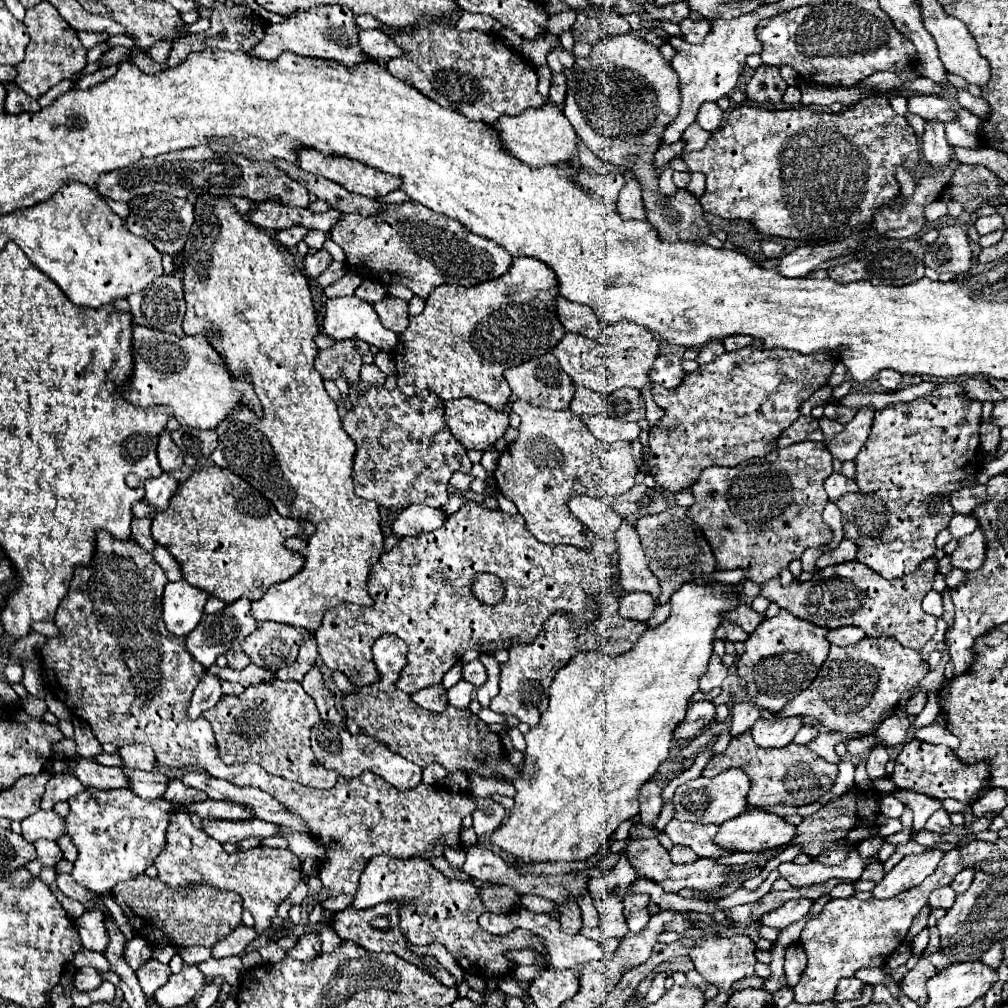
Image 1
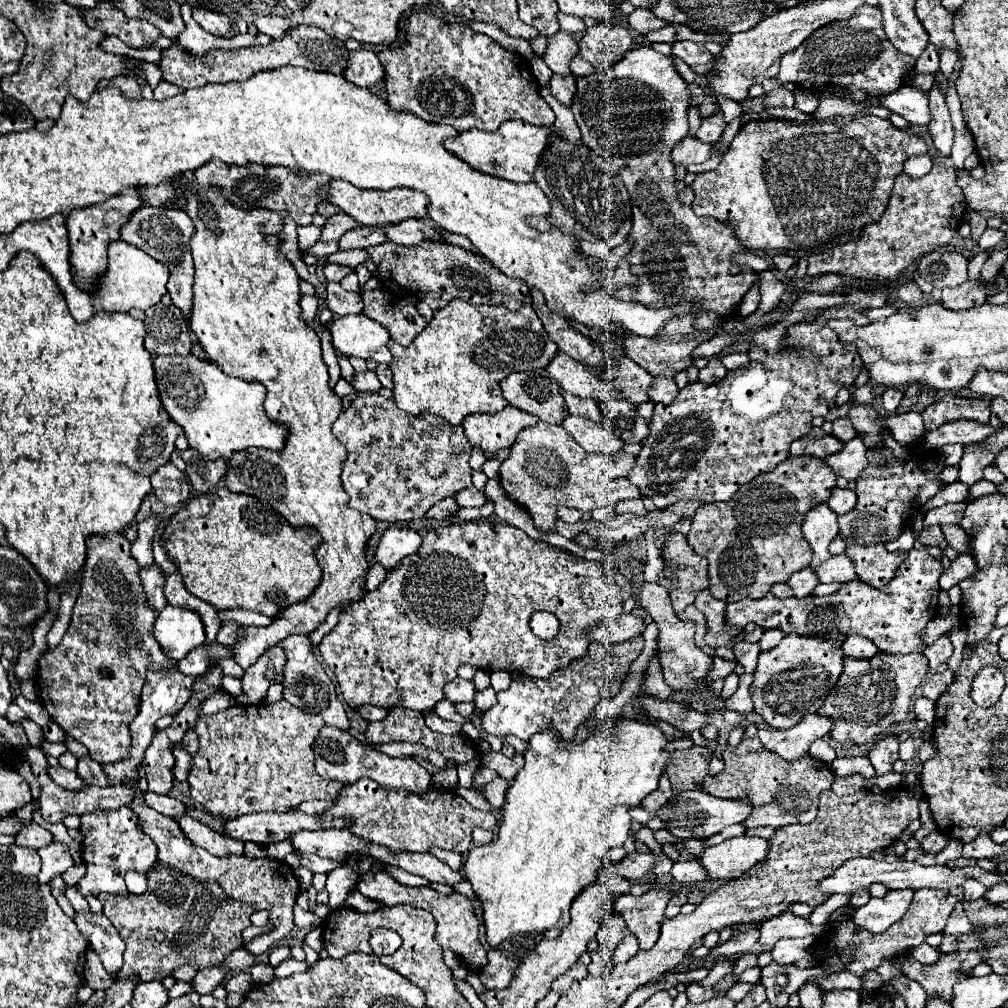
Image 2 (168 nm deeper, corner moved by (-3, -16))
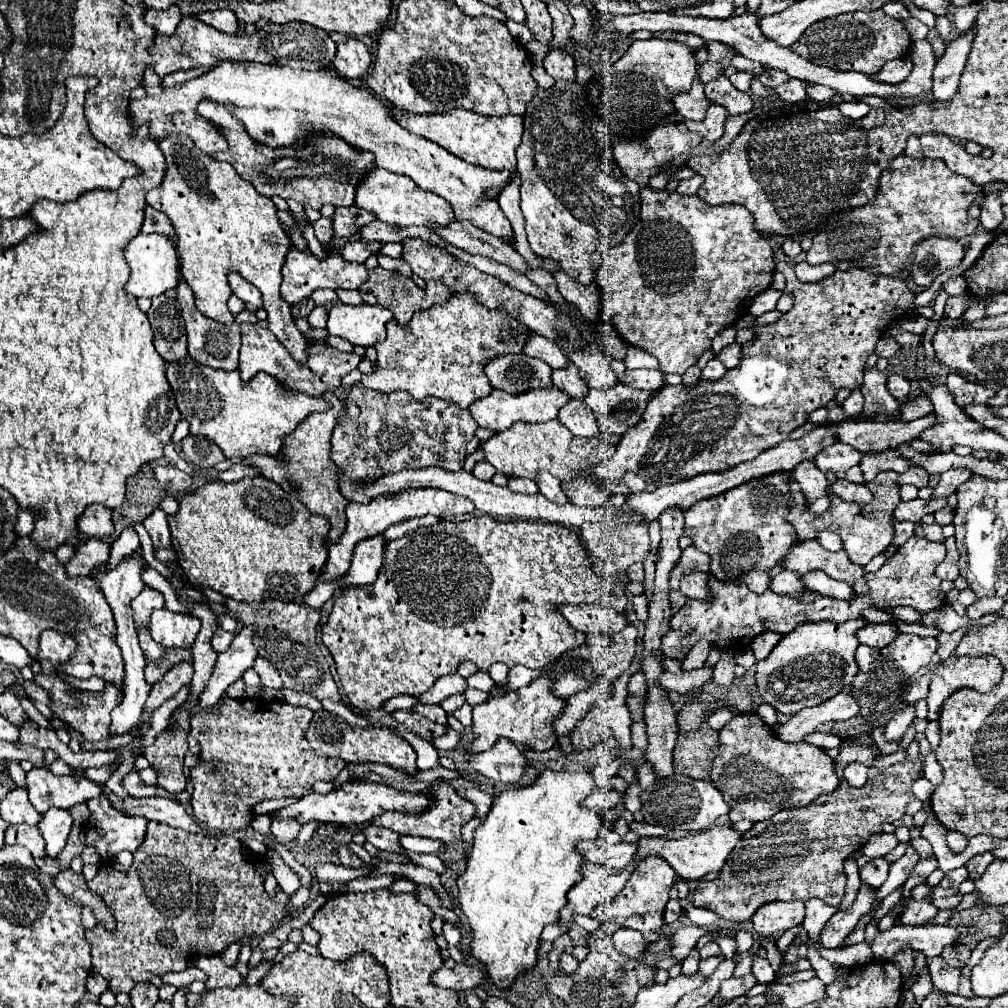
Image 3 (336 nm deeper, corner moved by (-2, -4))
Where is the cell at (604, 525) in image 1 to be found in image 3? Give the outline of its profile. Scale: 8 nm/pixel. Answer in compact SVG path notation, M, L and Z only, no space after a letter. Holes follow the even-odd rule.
M538 472L536 484L538 484L540 494L546 496L550 502L554 502L554 504L566 504L568 502L566 494L560 488L560 480L556 476L552 476L550 472Z

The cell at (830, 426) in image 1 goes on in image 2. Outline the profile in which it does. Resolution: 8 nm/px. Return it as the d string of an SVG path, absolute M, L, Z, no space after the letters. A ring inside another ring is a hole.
M837 418L833 422L833 436L841 442L849 442L851 438L857 436L857 432L855 432L855 428L851 426L851 422L847 418Z

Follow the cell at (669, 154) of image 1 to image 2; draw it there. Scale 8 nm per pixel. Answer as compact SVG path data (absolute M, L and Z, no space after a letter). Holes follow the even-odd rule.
M685 138L683 142L679 142L673 152L671 152L671 162L675 166L689 166L689 164L699 164L705 162L709 158L709 150L711 144L703 144L701 140L695 138Z

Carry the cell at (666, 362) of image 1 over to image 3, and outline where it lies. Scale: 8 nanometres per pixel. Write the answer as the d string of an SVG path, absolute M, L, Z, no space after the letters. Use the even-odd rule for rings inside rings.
M626 370L620 382L638 390L660 390L664 374L660 370Z

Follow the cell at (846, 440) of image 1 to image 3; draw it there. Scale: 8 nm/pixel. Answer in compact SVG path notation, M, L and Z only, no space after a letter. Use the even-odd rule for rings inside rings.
M836 442L832 446L822 448L822 452L818 452L814 462L822 472L828 472L828 470L846 472L848 468L856 466L860 462L860 458L862 458L862 454L856 448L852 448L844 442Z

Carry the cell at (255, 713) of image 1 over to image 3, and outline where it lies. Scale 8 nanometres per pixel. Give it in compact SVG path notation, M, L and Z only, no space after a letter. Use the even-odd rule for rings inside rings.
M240 698L240 700L226 700L218 712L198 712L198 716L192 716L192 730L190 734L198 740L202 752L200 752L200 764L198 768L190 770L190 780L194 786L192 792L192 810L198 824L208 826L210 832L232 832L232 830L244 830L250 826L252 812L250 808L262 800L278 800L278 798L290 798L290 796L306 796L312 790L312 784L318 780L334 780L344 768L346 762L338 756L326 758L312 752L308 740L306 740L306 728L310 726L312 712L308 708L290 706L282 700L266 702L262 698Z

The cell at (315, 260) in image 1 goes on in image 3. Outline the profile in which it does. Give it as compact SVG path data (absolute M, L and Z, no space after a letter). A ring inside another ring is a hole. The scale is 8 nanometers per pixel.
M358 240L358 242L348 242L346 246L342 246L340 254L344 260L348 262L366 262L372 254L378 254L382 248L380 242L366 242L366 240Z

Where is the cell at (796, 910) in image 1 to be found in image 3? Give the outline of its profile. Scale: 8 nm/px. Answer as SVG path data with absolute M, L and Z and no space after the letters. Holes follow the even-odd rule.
M770 902L752 916L754 930L760 936L780 936L804 920L804 902Z

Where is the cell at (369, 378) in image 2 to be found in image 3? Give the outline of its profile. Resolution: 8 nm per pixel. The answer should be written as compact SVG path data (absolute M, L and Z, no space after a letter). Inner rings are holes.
M242 324L242 348L240 348L240 378L242 382L250 382L258 372L266 372L270 376L274 376L280 384L288 386L290 390L298 390L310 396L322 396L322 392L328 390L336 390L342 382L342 378L354 370L360 362L360 356L356 356L354 352L346 354L340 352L336 348L330 348L326 344L310 344L308 346L308 360L304 364L296 362L286 348L282 348L282 344L278 342L278 338L268 330L268 328L260 328L256 324Z

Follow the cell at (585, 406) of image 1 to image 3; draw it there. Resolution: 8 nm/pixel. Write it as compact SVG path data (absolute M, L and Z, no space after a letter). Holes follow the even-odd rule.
M568 362L564 368L560 370L552 370L552 382L556 388L560 388L562 392L570 394L570 398L582 398L586 396L588 388L584 384L584 380L580 380L578 370L572 366L572 362Z

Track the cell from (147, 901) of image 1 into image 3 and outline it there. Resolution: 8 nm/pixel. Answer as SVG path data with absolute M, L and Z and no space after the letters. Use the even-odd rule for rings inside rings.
M148 822L146 838L134 852L134 862L128 872L100 868L88 886L106 902L116 920L112 932L104 924L86 930L86 940L92 946L92 970L106 978L108 990L114 994L130 992L138 982L146 982L152 976L180 972L188 960L202 954L220 954L226 946L246 936L260 938L290 914L290 896L280 888L276 888L274 898L266 894L264 878L256 866L242 856L240 840L230 834L190 834L158 822Z

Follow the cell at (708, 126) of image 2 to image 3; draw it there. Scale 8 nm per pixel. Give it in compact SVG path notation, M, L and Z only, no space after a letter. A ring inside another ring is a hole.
M694 80L688 92L680 92L672 98L672 104L676 112L686 120L702 120L706 116L706 108L710 106L710 100L704 94L704 86L700 80Z

